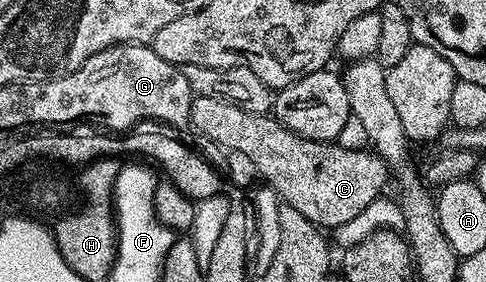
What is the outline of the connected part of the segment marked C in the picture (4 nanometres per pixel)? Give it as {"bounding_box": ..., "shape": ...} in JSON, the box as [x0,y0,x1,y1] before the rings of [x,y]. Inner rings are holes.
{"bounding_box":[189,97,391,229],"shape":[[[215,97],[194,98],[189,121],[192,130],[197,130],[201,139],[215,141],[225,150],[251,160],[258,176],[273,188],[284,206],[299,209],[299,213],[303,213],[307,221],[322,229],[334,229],[359,216],[367,205],[371,205],[383,195],[386,190],[385,182],[388,179],[390,182],[391,179],[389,167],[381,156],[372,150],[345,148],[336,141],[317,143],[314,139],[297,135],[291,129],[287,129],[278,119],[273,118],[272,114],[247,113],[247,109],[239,109],[239,105],[227,105],[227,101],[215,101]]]}

